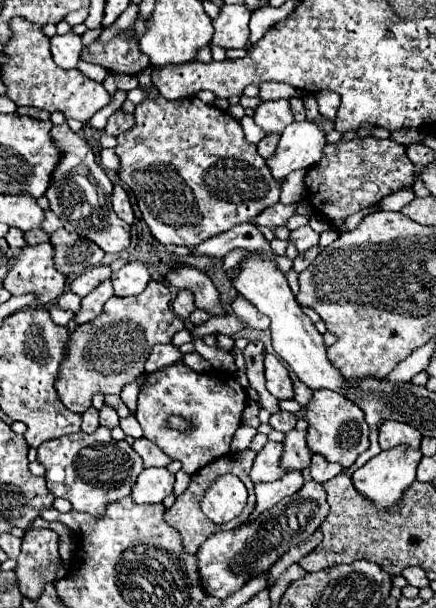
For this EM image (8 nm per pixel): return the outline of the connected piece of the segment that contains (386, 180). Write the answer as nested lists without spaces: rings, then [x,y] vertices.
[[[373,136],[327,144],[325,156],[313,168],[309,168],[305,176],[307,198],[313,210],[335,224],[341,224],[343,218],[379,202],[393,192],[409,188],[413,182],[415,164],[405,156],[405,146],[393,140],[377,140]]]

